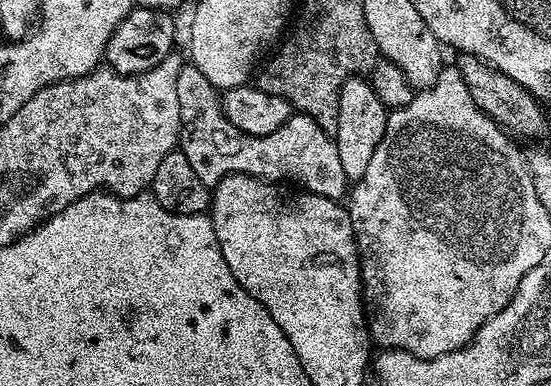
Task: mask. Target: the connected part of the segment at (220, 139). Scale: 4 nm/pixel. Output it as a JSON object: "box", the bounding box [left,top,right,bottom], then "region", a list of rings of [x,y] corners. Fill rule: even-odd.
{"box":[177,65,349,200],"region":[[[193,65],[183,66],[177,77],[177,105],[180,122],[178,150],[185,153],[189,165],[193,165],[197,177],[201,177],[207,187],[214,188],[226,175],[252,175],[268,181],[288,179],[289,182],[296,183],[296,188],[312,191],[315,195],[330,199],[342,200],[348,194],[349,180],[345,169],[341,169],[341,157],[337,157],[334,138],[307,115],[292,114],[291,119],[285,121],[281,129],[277,129],[277,133],[269,133],[265,137],[241,133],[241,129],[237,129],[225,117],[220,88],[214,87],[209,77],[205,77],[205,73],[201,73],[201,69]]]}

